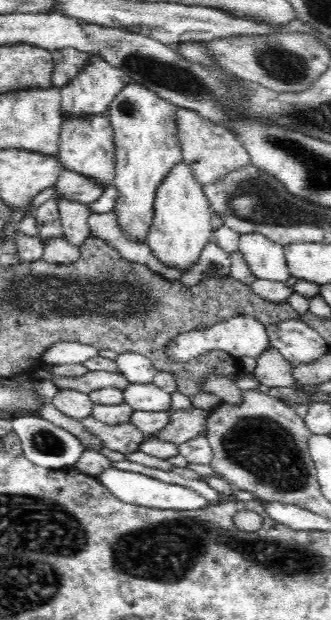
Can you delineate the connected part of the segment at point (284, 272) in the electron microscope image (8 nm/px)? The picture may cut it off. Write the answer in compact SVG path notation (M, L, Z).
M251 232L240 235L238 251L244 255L257 279L286 282L291 277L284 247L263 234Z

